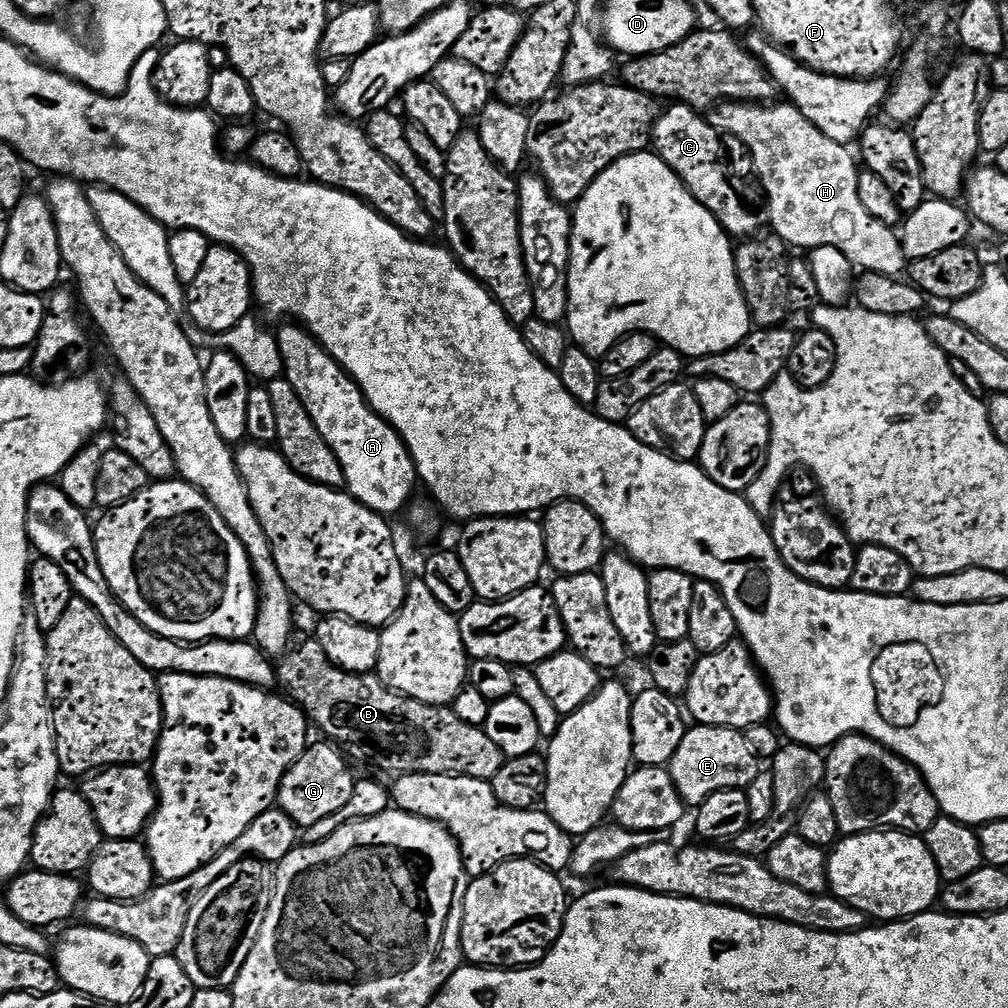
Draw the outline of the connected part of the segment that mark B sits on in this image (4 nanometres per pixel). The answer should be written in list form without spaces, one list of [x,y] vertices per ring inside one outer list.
[[[314,638],[298,644],[289,647],[279,657],[276,679],[279,687],[285,688],[283,691],[287,699],[296,707],[303,708],[304,715],[329,736],[325,736],[329,741],[343,746],[356,756],[364,755],[370,763],[377,764],[382,771],[392,772],[391,774],[446,774],[491,782],[494,774],[502,770],[506,759],[504,752],[494,746],[494,741],[484,733],[483,728],[470,726],[470,722],[462,722],[462,718],[458,718],[451,707],[423,704],[414,698],[403,696],[400,692],[392,691],[380,681],[379,675],[347,672],[334,666],[334,662],[326,658],[326,650],[322,650],[322,646]]]

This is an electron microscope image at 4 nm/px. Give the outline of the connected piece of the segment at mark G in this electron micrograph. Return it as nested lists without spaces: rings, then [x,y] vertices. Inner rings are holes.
[[[313,743],[305,748],[298,762],[294,762],[292,769],[282,778],[276,795],[276,804],[300,830],[314,826],[314,822],[322,822],[322,818],[342,810],[342,806],[350,802],[350,794],[356,785],[354,775],[344,761],[345,753],[331,743],[323,743]]]

